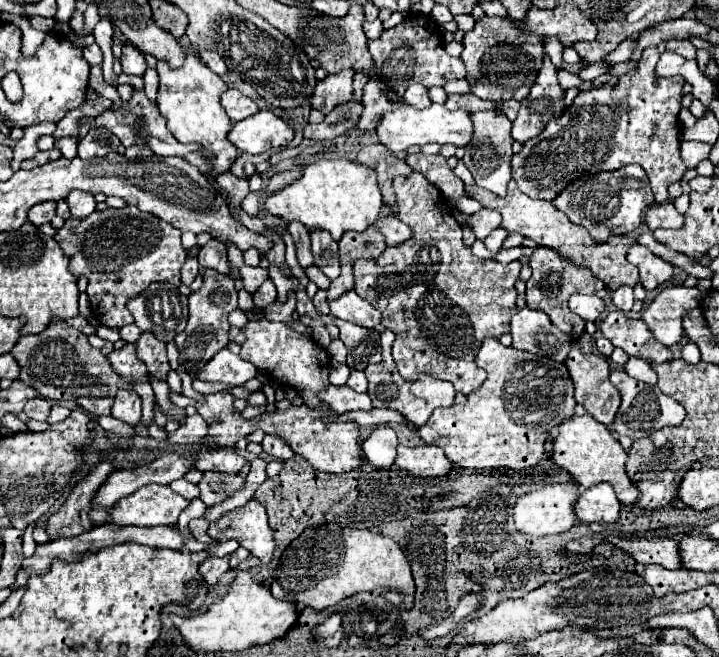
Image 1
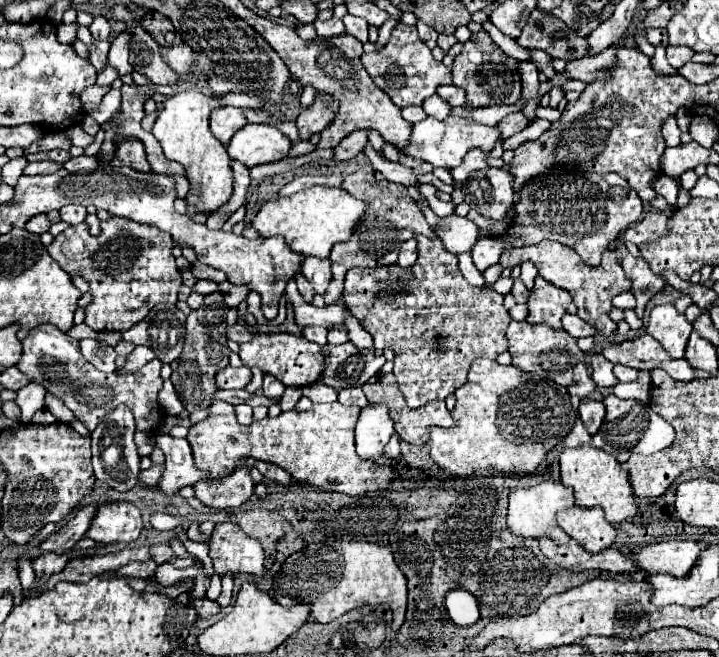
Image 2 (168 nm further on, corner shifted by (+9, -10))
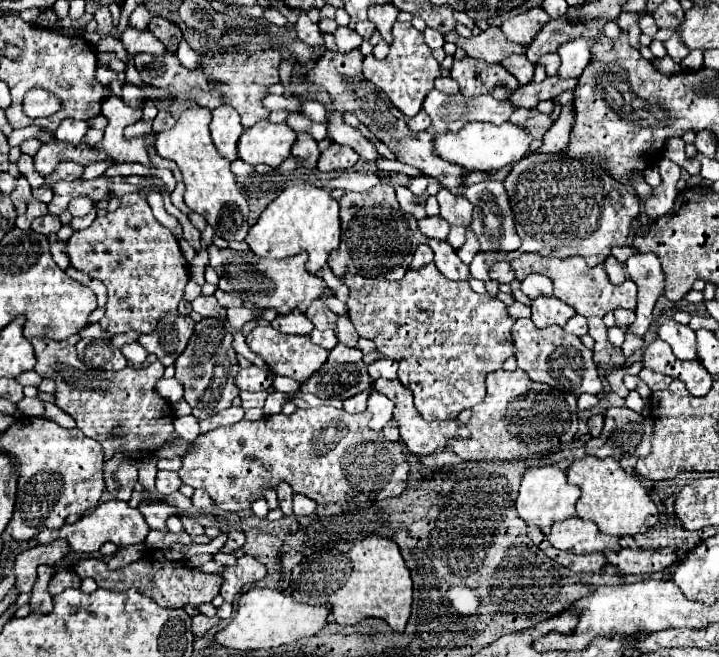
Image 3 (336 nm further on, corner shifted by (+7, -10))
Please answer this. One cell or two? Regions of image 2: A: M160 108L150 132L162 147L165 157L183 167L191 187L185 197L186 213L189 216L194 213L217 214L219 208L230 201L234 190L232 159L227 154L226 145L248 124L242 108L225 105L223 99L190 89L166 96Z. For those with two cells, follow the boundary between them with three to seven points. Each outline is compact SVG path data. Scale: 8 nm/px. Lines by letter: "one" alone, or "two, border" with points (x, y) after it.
A: two, border (223, 104), (217, 106), (209, 114), (208, 126), (210, 132), (225, 146)

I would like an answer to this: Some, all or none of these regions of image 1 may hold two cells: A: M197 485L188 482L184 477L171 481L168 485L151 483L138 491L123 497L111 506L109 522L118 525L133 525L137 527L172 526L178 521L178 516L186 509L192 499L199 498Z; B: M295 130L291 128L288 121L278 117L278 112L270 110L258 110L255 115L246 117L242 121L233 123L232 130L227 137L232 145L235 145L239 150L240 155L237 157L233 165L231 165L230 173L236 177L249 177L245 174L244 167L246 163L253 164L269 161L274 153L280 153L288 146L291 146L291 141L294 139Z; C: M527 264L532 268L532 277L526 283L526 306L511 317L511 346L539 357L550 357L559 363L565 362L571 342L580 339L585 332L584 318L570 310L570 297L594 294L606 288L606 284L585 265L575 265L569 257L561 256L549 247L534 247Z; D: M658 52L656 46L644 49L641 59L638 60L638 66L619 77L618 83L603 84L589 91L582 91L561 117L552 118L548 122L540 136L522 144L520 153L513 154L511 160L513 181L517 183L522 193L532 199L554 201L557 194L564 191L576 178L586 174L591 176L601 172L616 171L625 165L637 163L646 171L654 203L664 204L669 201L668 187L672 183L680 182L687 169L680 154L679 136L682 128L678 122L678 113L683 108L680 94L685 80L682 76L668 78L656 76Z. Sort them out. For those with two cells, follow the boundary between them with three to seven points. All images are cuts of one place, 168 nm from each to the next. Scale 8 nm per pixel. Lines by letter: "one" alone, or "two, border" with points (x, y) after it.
A: two, border (167, 485), (179, 494), (190, 501)
B: two, border (286, 147), (272, 146), (259, 154), (240, 153)
C: two, border (526, 306), (541, 310), (551, 322), (572, 340)
D: one

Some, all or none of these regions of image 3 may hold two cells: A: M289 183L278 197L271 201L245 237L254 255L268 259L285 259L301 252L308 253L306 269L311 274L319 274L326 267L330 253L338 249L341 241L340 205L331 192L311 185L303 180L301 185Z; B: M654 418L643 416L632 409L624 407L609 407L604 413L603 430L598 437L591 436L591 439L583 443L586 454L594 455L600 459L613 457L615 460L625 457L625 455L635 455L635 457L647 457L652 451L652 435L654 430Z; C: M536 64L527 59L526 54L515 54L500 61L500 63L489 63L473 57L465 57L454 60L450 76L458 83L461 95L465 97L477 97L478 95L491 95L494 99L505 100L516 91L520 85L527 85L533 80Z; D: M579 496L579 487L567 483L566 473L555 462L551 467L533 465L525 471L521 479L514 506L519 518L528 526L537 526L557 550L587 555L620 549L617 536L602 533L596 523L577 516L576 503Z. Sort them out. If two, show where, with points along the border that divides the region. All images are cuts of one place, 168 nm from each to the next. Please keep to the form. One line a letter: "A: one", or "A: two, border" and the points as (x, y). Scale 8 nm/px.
A: one
B: one
C: two, border (500, 61), (511, 73), (520, 84)
D: two, border (576, 516), (557, 520), (550, 527), (546, 536)

